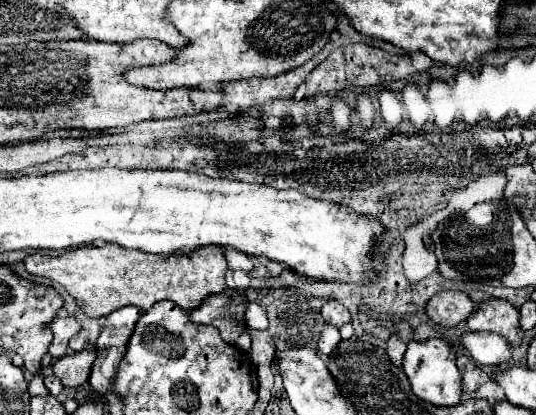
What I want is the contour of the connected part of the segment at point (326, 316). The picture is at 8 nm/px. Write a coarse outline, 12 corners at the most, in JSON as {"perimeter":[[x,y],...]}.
{"perimeter":[[327,300],[321,316],[337,328],[351,320],[337,300]]}

